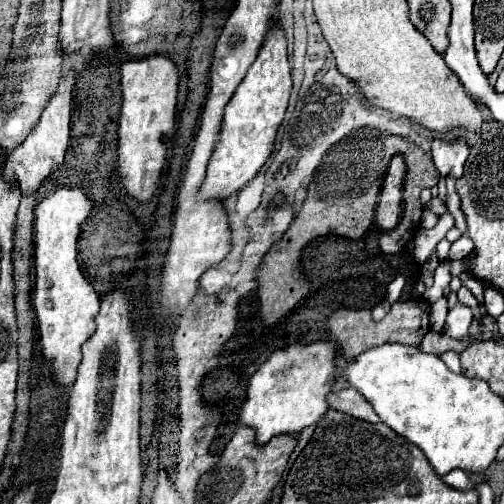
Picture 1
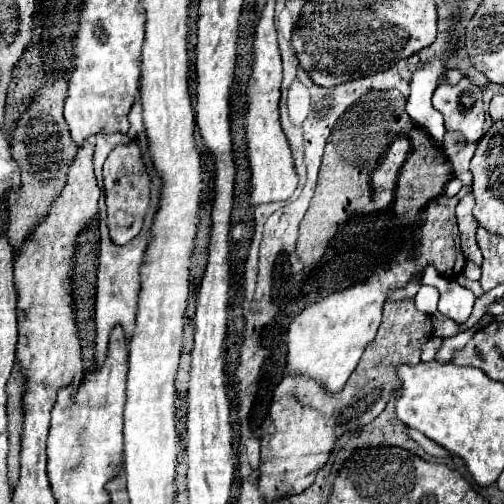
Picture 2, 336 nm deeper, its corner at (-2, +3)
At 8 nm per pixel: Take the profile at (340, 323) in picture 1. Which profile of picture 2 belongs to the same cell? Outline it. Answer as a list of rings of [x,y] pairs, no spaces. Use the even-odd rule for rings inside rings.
[[[414,300],[386,302],[376,338],[364,350],[356,370],[338,394],[326,394],[326,390],[322,390],[316,382],[310,382],[310,378],[284,376],[274,390],[270,414],[264,420],[264,434],[260,438],[260,492],[266,500],[274,500],[284,494],[298,494],[312,486],[318,470],[328,462],[334,442],[342,434],[370,424],[386,408],[392,392],[398,390],[396,368],[402,364],[418,364],[420,348],[430,336],[430,316],[416,310]]]

